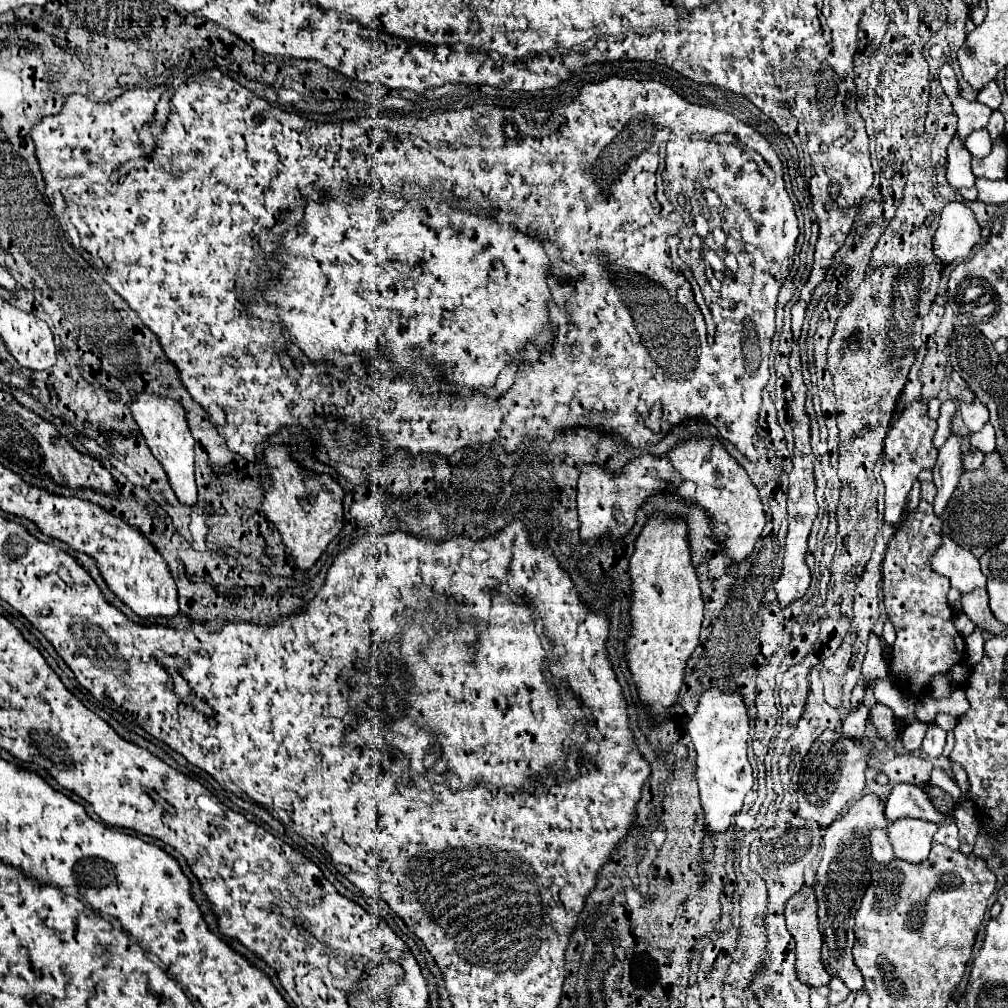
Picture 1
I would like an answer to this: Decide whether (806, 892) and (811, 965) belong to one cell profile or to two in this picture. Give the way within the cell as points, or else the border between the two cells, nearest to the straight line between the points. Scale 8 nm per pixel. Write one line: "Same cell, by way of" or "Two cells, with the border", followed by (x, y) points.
Same cell, by way of (809, 903)

